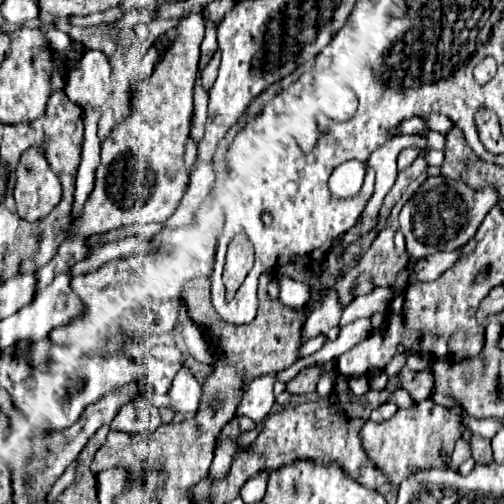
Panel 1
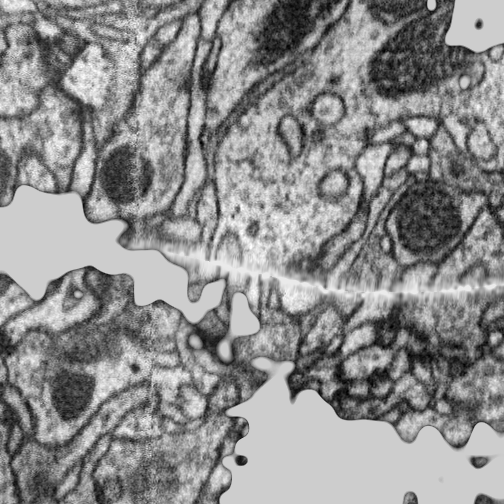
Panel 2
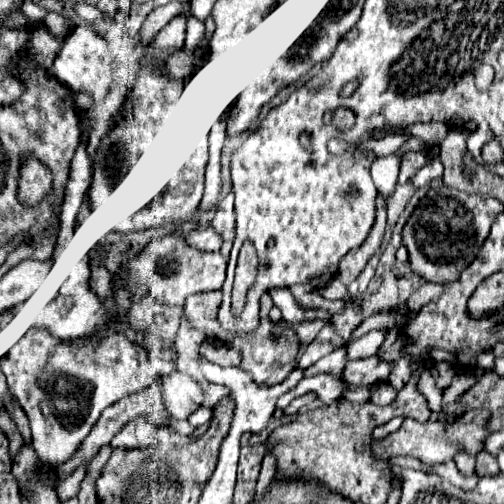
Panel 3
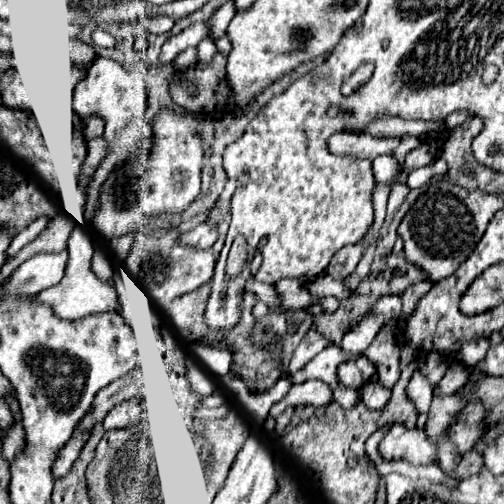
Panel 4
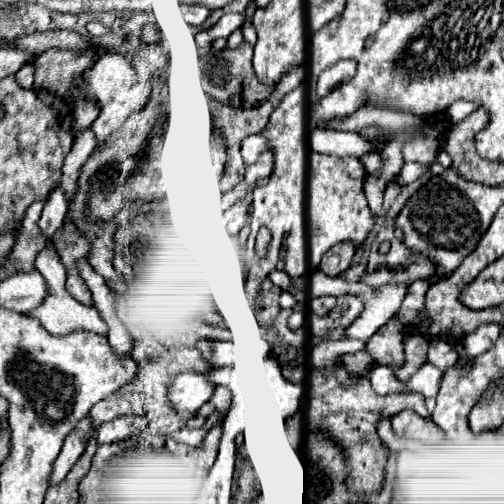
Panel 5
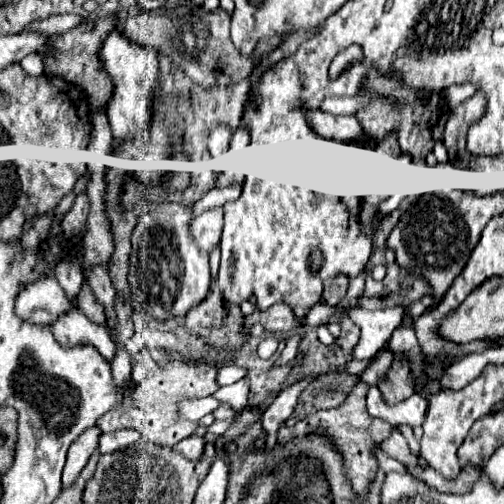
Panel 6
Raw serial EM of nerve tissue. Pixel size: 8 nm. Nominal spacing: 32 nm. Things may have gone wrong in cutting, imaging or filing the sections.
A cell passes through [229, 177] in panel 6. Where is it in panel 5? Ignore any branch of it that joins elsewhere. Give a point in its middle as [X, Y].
[263, 168]

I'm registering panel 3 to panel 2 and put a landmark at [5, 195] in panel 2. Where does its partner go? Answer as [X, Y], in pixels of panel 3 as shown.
[6, 188]

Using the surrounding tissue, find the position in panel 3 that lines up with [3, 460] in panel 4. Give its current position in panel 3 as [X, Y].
[11, 478]

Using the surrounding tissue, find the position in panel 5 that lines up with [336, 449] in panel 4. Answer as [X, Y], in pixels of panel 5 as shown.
[345, 427]

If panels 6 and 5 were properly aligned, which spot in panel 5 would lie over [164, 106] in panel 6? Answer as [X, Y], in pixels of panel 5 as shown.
[154, 127]

